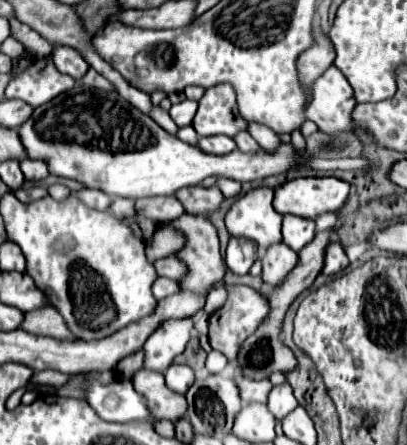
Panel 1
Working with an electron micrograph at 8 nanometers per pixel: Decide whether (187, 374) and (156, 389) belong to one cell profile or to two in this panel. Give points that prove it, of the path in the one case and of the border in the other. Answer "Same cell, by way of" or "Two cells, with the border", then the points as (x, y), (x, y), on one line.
Two cells, with the border (164, 373), (167, 387), (175, 391), (175, 393), (180, 393), (181, 395), (186, 396)

